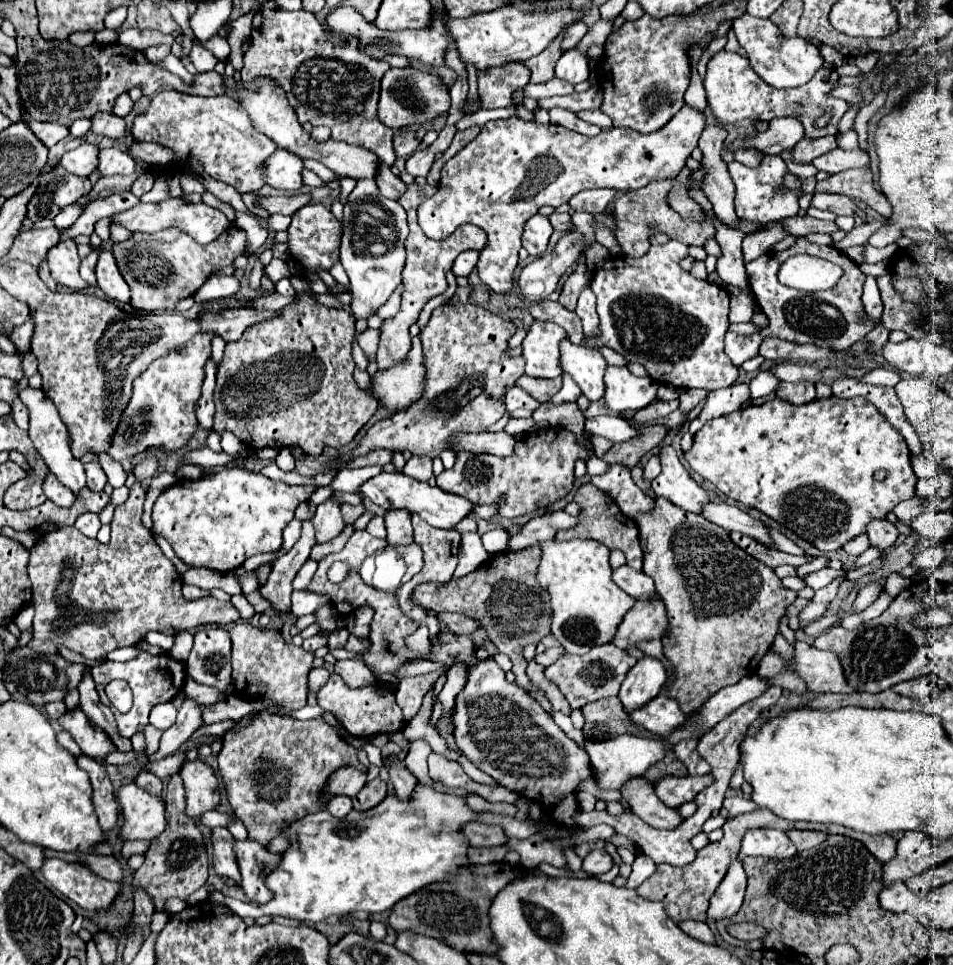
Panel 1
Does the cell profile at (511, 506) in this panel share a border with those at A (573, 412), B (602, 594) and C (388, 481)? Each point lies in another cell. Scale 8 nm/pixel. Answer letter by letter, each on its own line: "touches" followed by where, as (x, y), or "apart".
A: touches (571, 432)
B: touches (565, 496)
C: touches (456, 494)

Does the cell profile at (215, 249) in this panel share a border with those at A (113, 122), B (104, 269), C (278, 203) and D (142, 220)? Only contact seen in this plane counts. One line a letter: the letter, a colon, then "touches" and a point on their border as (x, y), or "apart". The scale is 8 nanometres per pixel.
A: apart
B: touches (121, 275)
C: apart
D: touches (183, 232)

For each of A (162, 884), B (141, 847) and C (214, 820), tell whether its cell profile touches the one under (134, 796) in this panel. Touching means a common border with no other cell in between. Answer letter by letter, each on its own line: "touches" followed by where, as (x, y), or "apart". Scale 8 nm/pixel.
A: touches (166, 818)
B: touches (137, 839)
C: apart

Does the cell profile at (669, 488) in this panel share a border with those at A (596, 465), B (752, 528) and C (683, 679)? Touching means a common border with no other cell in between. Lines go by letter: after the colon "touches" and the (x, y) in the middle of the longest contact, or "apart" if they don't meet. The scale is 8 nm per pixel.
A: apart
B: touches (704, 507)
C: touches (679, 506)

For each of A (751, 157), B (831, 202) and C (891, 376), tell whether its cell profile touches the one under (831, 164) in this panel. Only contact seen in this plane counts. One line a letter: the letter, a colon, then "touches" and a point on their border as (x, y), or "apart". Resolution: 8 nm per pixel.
A: apart
B: apart
C: apart

